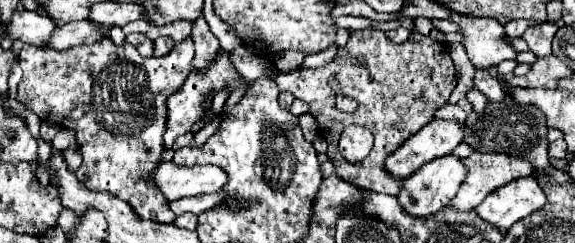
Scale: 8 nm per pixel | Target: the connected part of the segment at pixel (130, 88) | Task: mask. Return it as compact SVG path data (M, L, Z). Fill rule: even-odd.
M104 36L94 44L74 46L64 52L24 44L20 54L24 76L18 84L16 100L38 114L40 120L76 132L76 140L84 158L82 166L76 170L78 182L82 182L88 190L106 190L118 196L132 206L138 218L170 224L174 222L176 214L170 212L168 200L152 182L150 174L160 164L160 156L164 150L162 130L166 130L166 98L174 94L174 90L178 90L178 86L182 86L182 82L188 78L192 58L194 44L190 42L190 38L178 42L174 50L166 54L166 58L142 58L132 44L124 42L116 46L110 36Z

